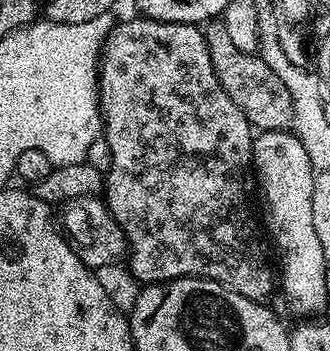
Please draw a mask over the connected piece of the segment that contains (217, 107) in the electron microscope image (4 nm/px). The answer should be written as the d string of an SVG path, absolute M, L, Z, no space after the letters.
M144 17L125 19L118 22L105 39L101 49L101 58L97 69L97 98L101 109L103 138L111 147L111 165L104 174L103 202L111 217L123 229L127 244L127 270L133 274L138 284L171 283L174 279L210 279L231 293L239 293L239 297L247 297L256 303L268 304L275 291L275 271L269 268L269 259L265 256L265 247L257 236L259 223L253 220L253 211L245 200L245 178L250 178L253 161L254 128L249 126L247 117L223 93L223 85L219 85L219 77L215 77L215 69L211 65L211 53L207 53L207 41L204 30L195 23L168 23Z

